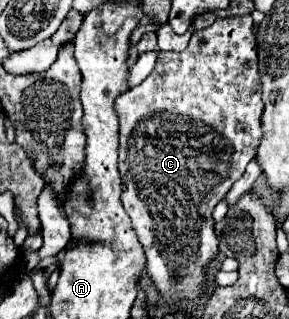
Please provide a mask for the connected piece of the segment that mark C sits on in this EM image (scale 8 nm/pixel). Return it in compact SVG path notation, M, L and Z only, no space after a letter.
M231 16L231 18L217 18L211 26L193 32L189 46L183 52L159 52L157 66L153 72L137 86L131 90L123 92L115 100L115 110L119 114L119 174L121 174L121 184L123 184L123 194L121 202L131 218L131 224L139 236L139 242L145 248L147 256L147 274L153 278L157 290L165 296L165 302L173 302L179 298L185 300L195 300L205 286L203 280L203 266L217 254L217 238L213 232L213 218L211 212L217 202L225 198L229 188L243 176L245 166L255 158L257 146L261 142L261 112L263 112L263 102L261 102L261 82L259 82L259 72L257 72L257 44L255 44L255 34L253 34L253 20L251 16Z

